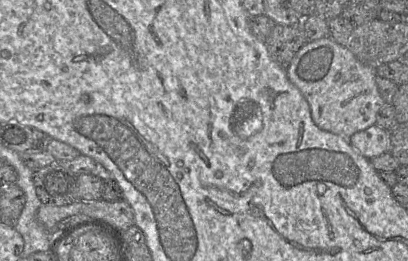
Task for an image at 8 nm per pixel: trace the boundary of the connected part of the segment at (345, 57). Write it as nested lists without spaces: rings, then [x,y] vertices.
[[[330,36],[307,41],[296,53],[286,73],[307,100],[316,126],[337,136],[349,138],[376,124],[384,100],[377,87],[377,68],[362,63]]]

